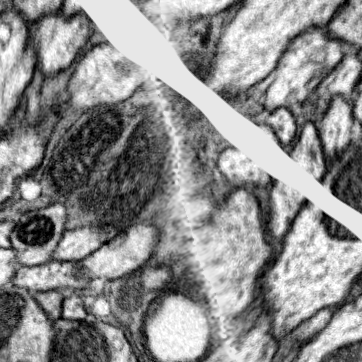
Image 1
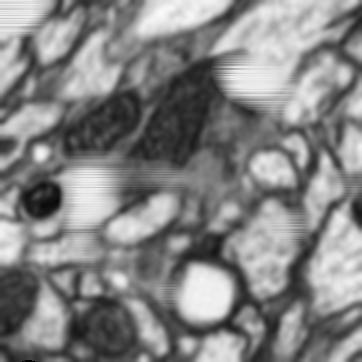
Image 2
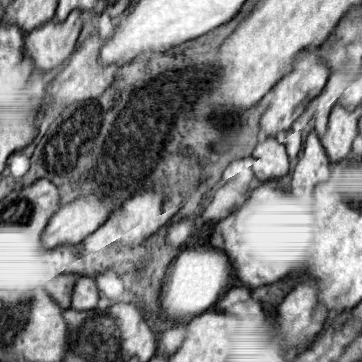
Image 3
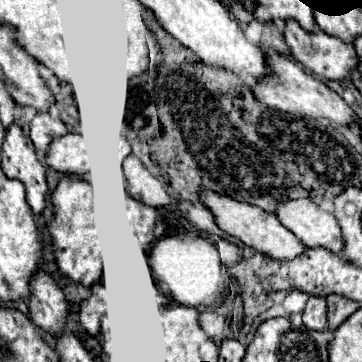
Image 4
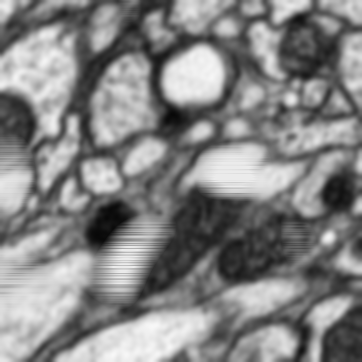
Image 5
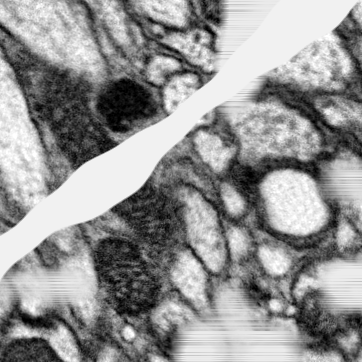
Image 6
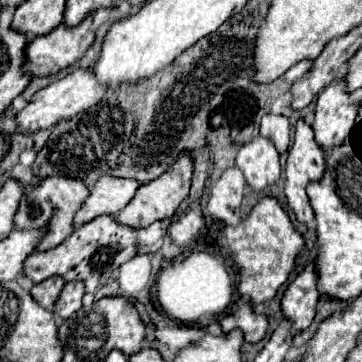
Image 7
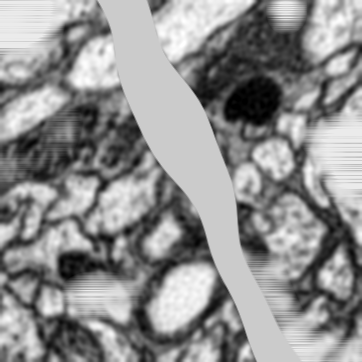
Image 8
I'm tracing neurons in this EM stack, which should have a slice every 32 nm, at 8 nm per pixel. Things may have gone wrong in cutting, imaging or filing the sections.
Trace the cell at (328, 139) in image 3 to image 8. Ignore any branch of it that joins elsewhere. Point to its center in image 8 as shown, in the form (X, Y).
(361, 110)

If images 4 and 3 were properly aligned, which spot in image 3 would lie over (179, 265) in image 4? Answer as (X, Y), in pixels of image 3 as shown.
(206, 274)

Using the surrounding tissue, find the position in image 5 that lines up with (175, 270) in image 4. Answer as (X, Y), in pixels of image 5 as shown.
(184, 72)

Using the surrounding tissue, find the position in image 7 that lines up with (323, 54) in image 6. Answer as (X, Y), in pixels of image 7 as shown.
(356, 269)

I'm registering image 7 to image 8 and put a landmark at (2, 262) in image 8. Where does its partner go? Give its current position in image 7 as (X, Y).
(29, 266)

